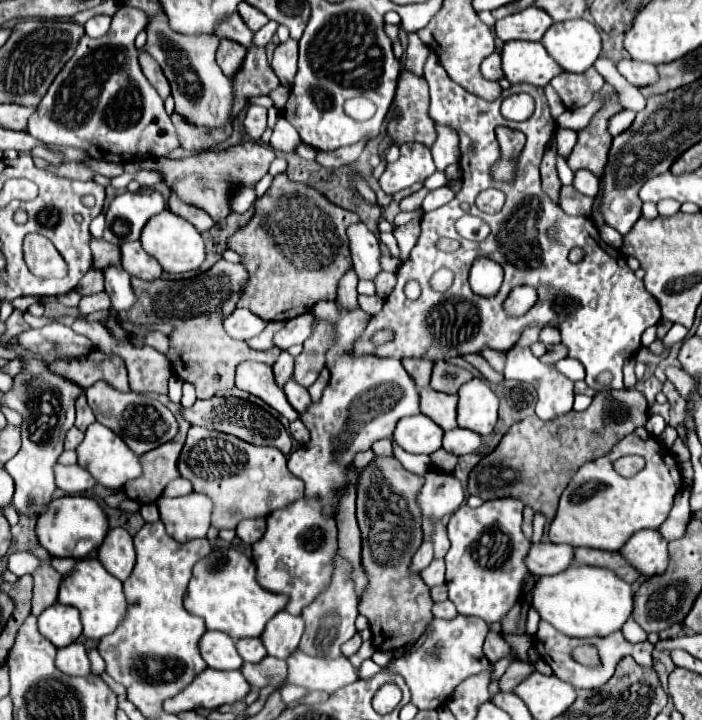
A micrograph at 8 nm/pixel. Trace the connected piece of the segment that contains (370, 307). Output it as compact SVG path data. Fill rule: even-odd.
M359 295L358 303L362 310L364 310L366 313L372 316L382 309L384 305L384 300L378 297L377 295L374 296Z

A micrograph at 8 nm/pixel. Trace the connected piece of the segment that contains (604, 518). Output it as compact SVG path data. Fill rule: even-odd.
M634 432L634 434L626 436L610 454L580 466L580 470L574 474L574 478L570 480L570 484L566 486L566 490L560 496L556 518L550 524L550 540L554 544L568 544L574 548L586 546L586 548L598 548L598 550L620 550L634 532L638 532L642 528L660 528L662 526L662 522L666 520L666 516L670 512L672 498L680 488L682 488L682 474L680 474L674 454L666 446L662 446L654 436L648 436L646 432L638 436ZM626 454L638 454L646 460L644 470L640 470L638 474L634 474L630 478L622 478L614 470L614 462Z

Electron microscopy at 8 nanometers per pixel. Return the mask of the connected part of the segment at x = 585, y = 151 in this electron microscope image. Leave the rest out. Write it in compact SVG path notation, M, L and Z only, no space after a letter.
M612 96L602 110L598 110L598 114L592 118L592 122L580 130L580 140L576 142L574 150L568 156L568 166L576 172L580 168L590 170L592 174L596 174L598 178L602 176L602 166L606 164L608 158L608 150L610 150L610 142L612 136L606 130L608 118L612 114L616 114L620 108L616 106L616 96Z

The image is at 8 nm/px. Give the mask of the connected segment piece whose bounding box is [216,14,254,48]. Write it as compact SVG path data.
M232 14L230 18L226 18L226 22L222 22L222 26L218 26L218 38L228 38L228 40L234 40L246 48L252 48L252 38L254 38L254 32L242 22L242 18L238 14Z

